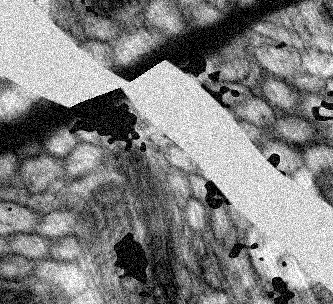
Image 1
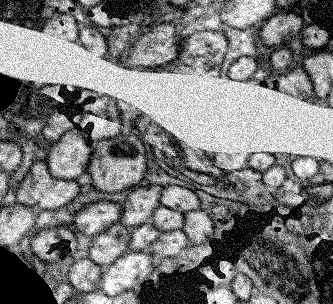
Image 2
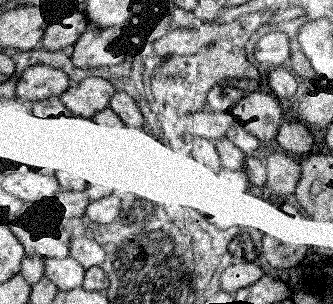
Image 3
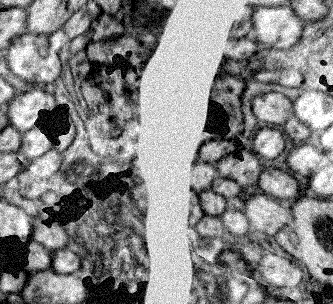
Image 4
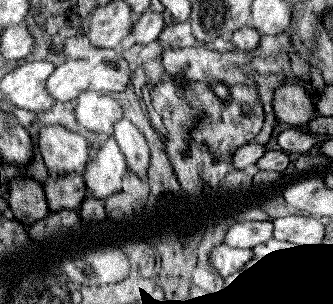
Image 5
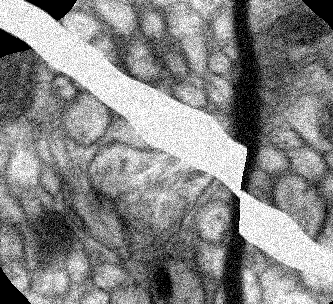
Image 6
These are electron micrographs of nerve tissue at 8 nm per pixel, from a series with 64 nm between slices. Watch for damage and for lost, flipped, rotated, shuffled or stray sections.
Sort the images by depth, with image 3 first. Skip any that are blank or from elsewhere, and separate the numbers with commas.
3, 4, 1, 5, 6, 2

